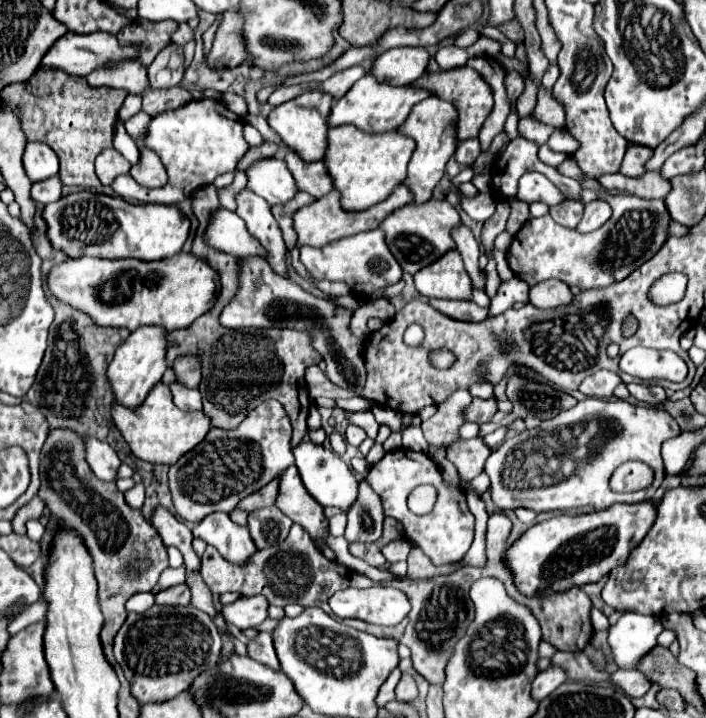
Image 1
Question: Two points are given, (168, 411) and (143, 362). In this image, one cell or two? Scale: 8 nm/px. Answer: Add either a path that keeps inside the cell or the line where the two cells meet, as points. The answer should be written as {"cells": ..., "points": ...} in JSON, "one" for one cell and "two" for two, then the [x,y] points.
{"cells":"two","points":[[114,404],[122,405],[130,410],[138,409],[145,402],[149,391],[157,383],[162,382]]}

